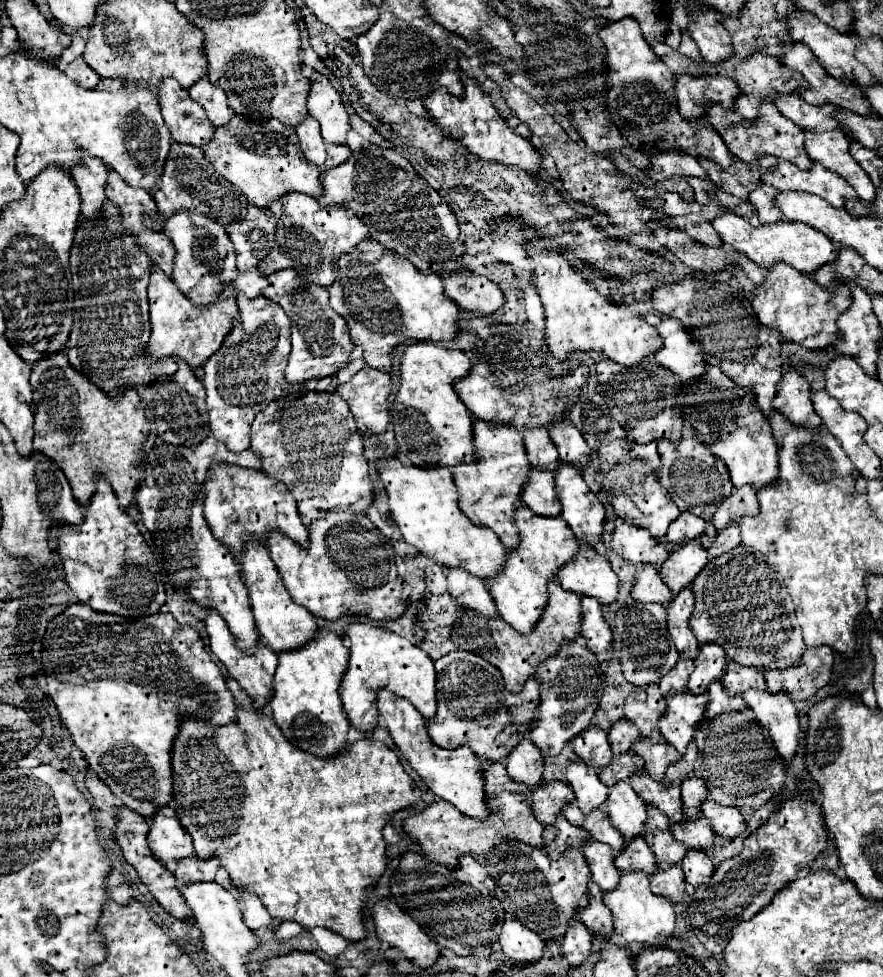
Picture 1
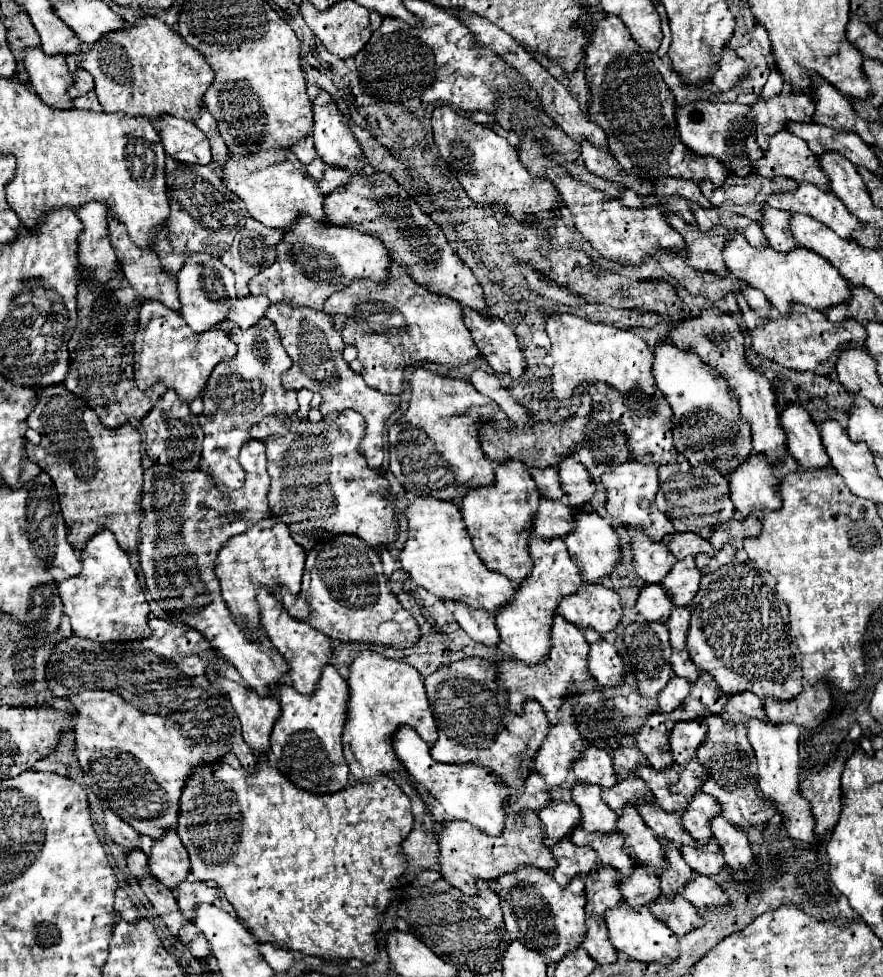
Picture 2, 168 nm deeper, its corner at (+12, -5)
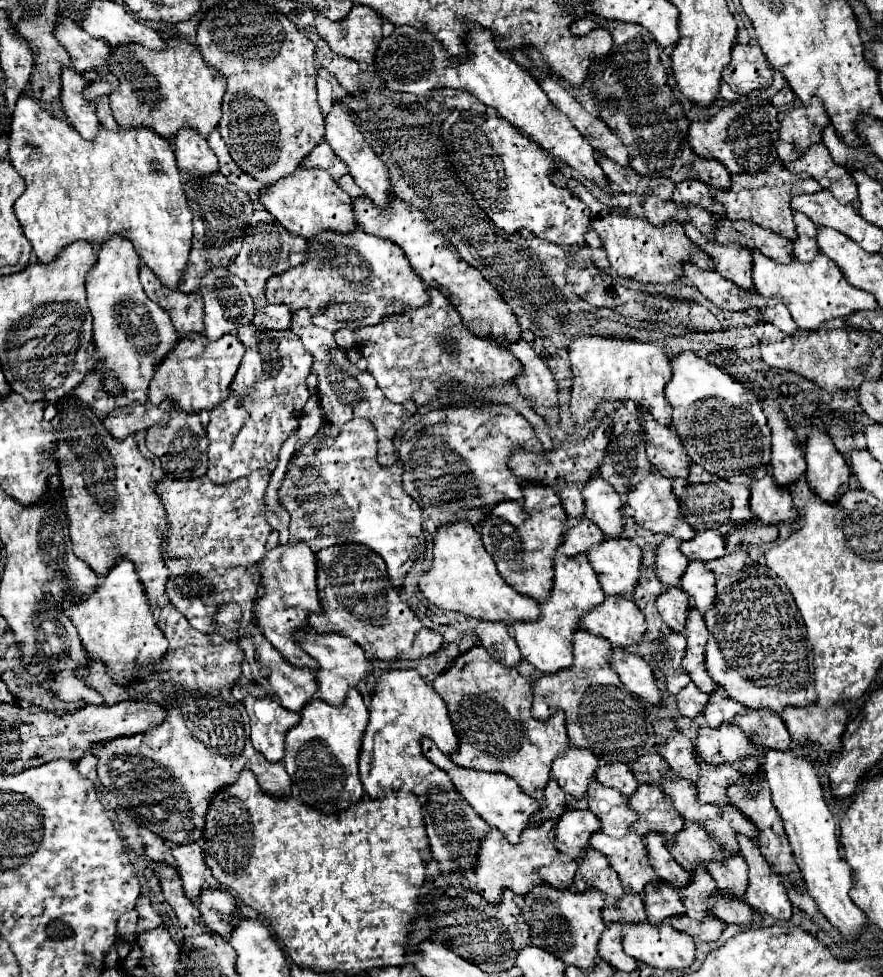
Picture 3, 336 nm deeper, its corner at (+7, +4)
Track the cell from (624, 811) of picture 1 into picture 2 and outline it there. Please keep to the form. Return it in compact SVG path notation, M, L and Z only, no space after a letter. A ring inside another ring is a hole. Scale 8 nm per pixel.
M634 807L624 809L624 813L618 817L616 829L626 839L624 843L626 853L638 865L648 865L656 869L656 875L660 875L666 869L666 857L664 857L662 843L654 837L652 829L648 829L644 821L640 821L640 815Z

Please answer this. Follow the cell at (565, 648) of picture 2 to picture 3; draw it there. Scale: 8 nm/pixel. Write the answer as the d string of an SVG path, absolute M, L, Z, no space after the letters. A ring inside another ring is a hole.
M575 630L573 632L573 666L563 668L559 672L553 674L539 674L535 678L535 682L531 684L533 688L533 706L531 706L531 716L533 718L549 718L549 714L553 714L553 708L561 708L565 712L565 724L567 724L567 734L571 744L575 746L587 746L593 748L593 752L597 756L605 756L609 760L619 760L613 758L615 752L621 750L629 750L629 748L649 748L655 744L655 732L653 732L653 724L651 718L647 714L647 706L641 698L637 698L635 694L631 694L621 682L619 676L609 668L609 656L611 656L611 644L601 638L595 636L587 630Z

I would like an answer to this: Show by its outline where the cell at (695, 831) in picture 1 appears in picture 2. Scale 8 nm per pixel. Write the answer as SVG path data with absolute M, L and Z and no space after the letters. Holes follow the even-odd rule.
M712 839L708 845L704 845L702 849L694 849L694 847L682 847L682 857L684 861L700 875L716 875L726 867L724 855L720 853L720 845L716 845L716 839Z

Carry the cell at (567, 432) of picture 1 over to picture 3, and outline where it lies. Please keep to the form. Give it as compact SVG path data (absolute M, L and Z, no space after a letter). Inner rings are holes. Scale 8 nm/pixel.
M595 474L581 486L581 496L585 502L585 516L593 520L607 536L619 536L623 526L623 502L613 486Z

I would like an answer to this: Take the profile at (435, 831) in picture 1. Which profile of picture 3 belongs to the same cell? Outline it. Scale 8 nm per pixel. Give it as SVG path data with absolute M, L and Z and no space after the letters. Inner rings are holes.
M545 820L539 826L529 824L521 832L519 844L511 844L509 840L505 840L501 830L491 828L479 840L479 852L475 856L475 866L473 866L473 874L477 876L479 894L487 902L499 902L503 888L509 888L515 894L525 894L529 892L533 884L551 884L555 888L571 886L573 876L577 872L577 862L571 856L557 852L553 844L553 832L555 832L553 820Z

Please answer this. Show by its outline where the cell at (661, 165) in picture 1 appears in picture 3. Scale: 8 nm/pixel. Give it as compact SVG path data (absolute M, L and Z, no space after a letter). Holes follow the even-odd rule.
M683 180L675 184L673 190L673 200L683 206L701 206L711 214L721 214L725 212L725 206L719 204L711 192L709 186L703 184L701 180Z

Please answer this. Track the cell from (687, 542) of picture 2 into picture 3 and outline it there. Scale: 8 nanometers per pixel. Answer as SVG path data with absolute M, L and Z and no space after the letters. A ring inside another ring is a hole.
M703 530L697 532L693 540L681 542L681 552L689 560L715 560L725 556L725 540L717 530Z

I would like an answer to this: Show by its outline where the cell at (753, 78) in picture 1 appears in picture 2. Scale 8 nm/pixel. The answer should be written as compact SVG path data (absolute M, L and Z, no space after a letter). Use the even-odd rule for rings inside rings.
M782 91L780 95L754 103L748 117L756 121L756 141L762 149L768 149L768 137L784 131L788 121L812 121L814 101L810 95L796 95Z

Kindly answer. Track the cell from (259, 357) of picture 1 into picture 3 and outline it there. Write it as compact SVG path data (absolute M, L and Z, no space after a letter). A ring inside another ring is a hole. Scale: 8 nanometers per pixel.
M253 324L241 326L237 332L245 344L245 356L229 386L225 402L211 410L207 424L209 438L209 470L207 476L215 484L229 484L255 470L275 470L279 450L287 436L299 426L301 410L309 398L307 376L313 356L303 348L291 330L257 330Z

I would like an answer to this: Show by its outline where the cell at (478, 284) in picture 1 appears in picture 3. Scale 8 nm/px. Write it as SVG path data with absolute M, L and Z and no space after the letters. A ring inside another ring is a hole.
M519 338L517 342L507 344L507 348L521 362L521 374L517 374L513 380L519 386L519 392L531 402L531 408L539 416L543 416L545 420L549 420L551 426L555 426L559 420L559 400L557 384L551 370L543 364L539 354L527 340Z

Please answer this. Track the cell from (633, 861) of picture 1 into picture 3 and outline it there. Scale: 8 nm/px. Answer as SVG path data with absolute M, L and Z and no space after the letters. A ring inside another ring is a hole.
M655 882L647 884L643 892L643 904L649 922L661 922L669 916L683 914L685 910L675 888L667 882L659 882L659 886Z

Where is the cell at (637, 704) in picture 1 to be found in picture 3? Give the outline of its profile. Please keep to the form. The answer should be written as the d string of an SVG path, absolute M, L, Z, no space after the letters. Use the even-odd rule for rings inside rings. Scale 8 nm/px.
M679 730L673 732L673 736L665 738L665 744L655 744L655 750L669 762L671 770L691 782L699 776L699 766L693 750L693 742L681 734Z

